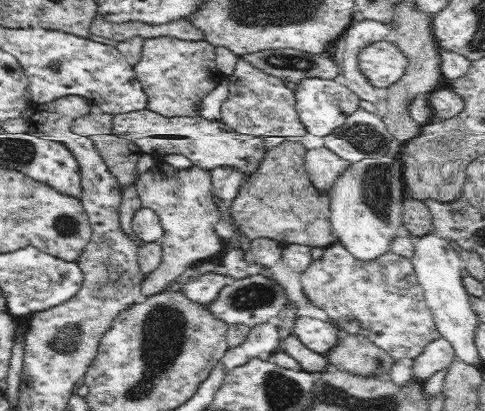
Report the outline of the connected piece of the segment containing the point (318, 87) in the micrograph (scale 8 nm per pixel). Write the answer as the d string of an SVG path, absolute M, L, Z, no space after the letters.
M306 78L297 84L295 90L296 110L299 119L306 127L307 132L314 136L328 136L342 126L349 114L352 114L359 106L360 98L352 92L340 79L326 80L325 78Z

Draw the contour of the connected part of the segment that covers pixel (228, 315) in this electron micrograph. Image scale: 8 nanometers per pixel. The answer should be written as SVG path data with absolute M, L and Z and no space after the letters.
M256 274L234 280L232 284L224 286L220 290L218 298L206 306L216 315L216 318L228 323L228 326L245 324L248 328L252 328L252 326L260 322L277 322L282 318L288 306L288 298L285 288L278 284L272 277L268 278L267 276Z

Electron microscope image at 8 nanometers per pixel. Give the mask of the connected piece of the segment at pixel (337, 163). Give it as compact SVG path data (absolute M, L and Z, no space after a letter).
M326 145L307 150L304 164L313 186L320 192L329 193L336 180L348 169L351 162L334 154Z

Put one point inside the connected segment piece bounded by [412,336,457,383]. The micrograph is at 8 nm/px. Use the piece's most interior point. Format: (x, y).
(439, 354)

